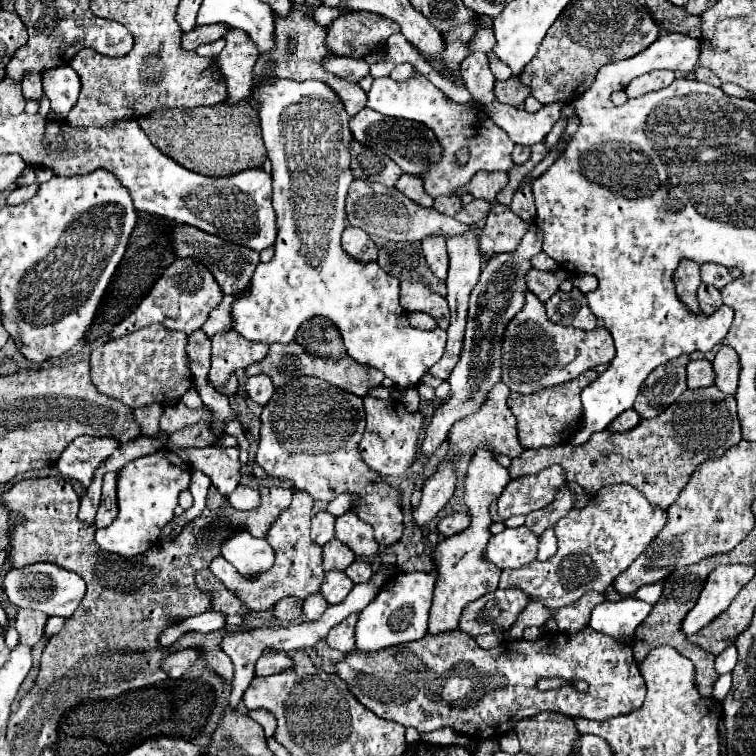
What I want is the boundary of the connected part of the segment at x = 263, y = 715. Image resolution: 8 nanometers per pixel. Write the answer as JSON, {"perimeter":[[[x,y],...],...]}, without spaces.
{"perimeter":[[[255,709],[255,711],[249,711],[249,717],[263,727],[267,739],[273,737],[275,727],[277,727],[277,721],[275,721],[275,717],[273,717],[269,711],[265,711],[265,709]]]}

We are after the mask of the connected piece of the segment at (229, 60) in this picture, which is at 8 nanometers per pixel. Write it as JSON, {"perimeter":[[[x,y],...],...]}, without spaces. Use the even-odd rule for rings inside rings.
{"perimeter":[[[229,29],[225,35],[225,49],[217,65],[227,85],[227,105],[237,105],[253,93],[253,67],[259,59],[257,45],[241,29]]]}

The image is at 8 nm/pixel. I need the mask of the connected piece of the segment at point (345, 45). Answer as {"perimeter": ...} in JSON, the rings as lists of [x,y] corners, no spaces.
{"perimeter":[[[349,11],[331,23],[325,45],[337,55],[361,59],[365,51],[373,49],[377,43],[385,43],[393,33],[399,33],[399,27],[391,19],[385,19],[383,15],[373,15],[369,11]]]}

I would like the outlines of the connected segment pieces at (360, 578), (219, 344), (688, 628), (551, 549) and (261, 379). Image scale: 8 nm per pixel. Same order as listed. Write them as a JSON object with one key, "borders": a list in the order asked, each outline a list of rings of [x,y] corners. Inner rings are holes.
{"borders":[[[[355,561],[353,565],[349,565],[349,567],[345,569],[345,573],[347,573],[347,577],[349,577],[353,583],[367,583],[367,581],[371,579],[371,575],[373,575],[373,569],[371,569],[371,565],[365,563],[365,561]]],[[[225,331],[211,337],[209,383],[215,389],[225,387],[237,369],[245,369],[257,361],[263,361],[267,351],[269,347],[265,347],[265,343],[245,343],[235,331]]],[[[719,565],[709,573],[695,607],[685,615],[681,631],[689,637],[719,617],[735,595],[753,579],[753,565]]],[[[553,529],[545,531],[543,537],[539,537],[539,551],[537,551],[537,561],[547,561],[553,553],[557,551],[557,539]]],[[[253,375],[253,377],[247,377],[245,391],[249,399],[253,399],[259,405],[265,405],[271,399],[271,395],[275,393],[275,387],[269,375]]]]}

